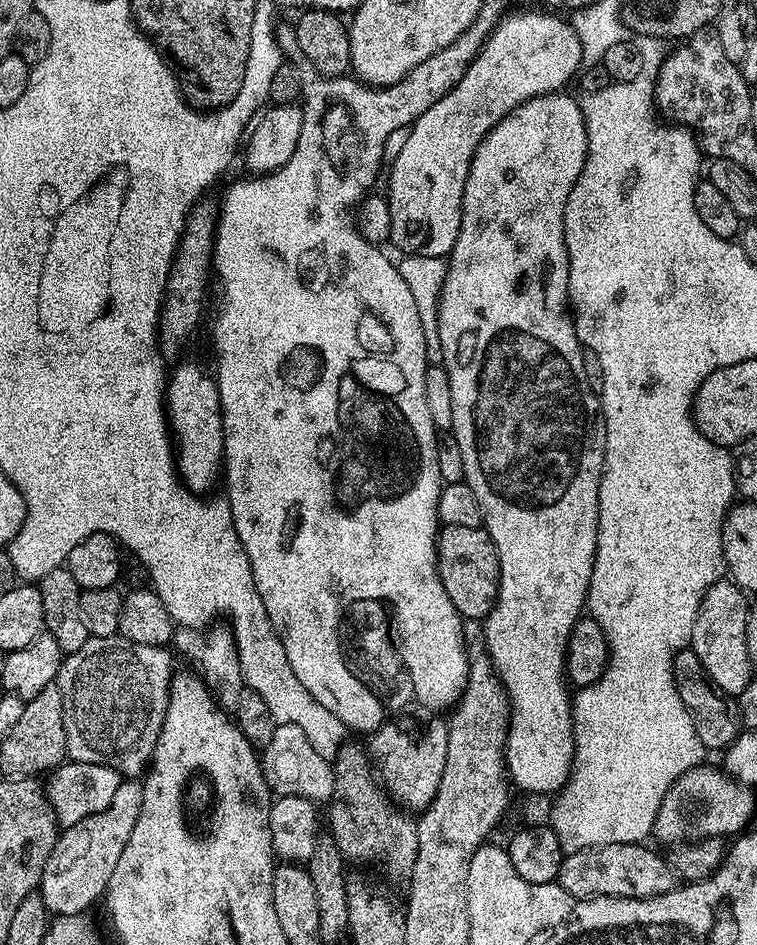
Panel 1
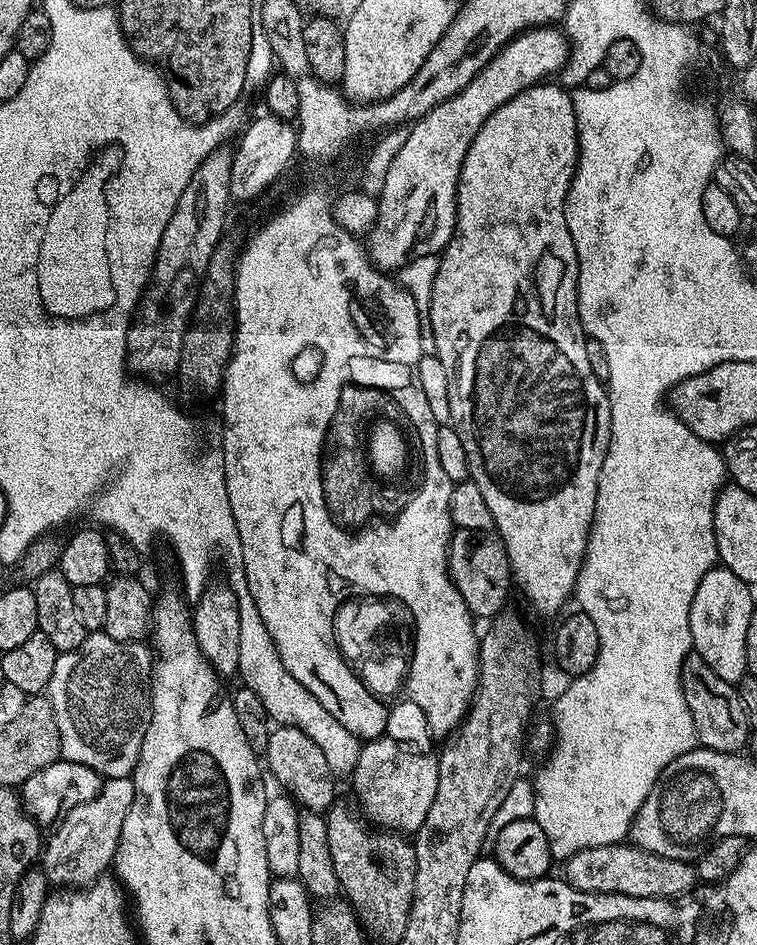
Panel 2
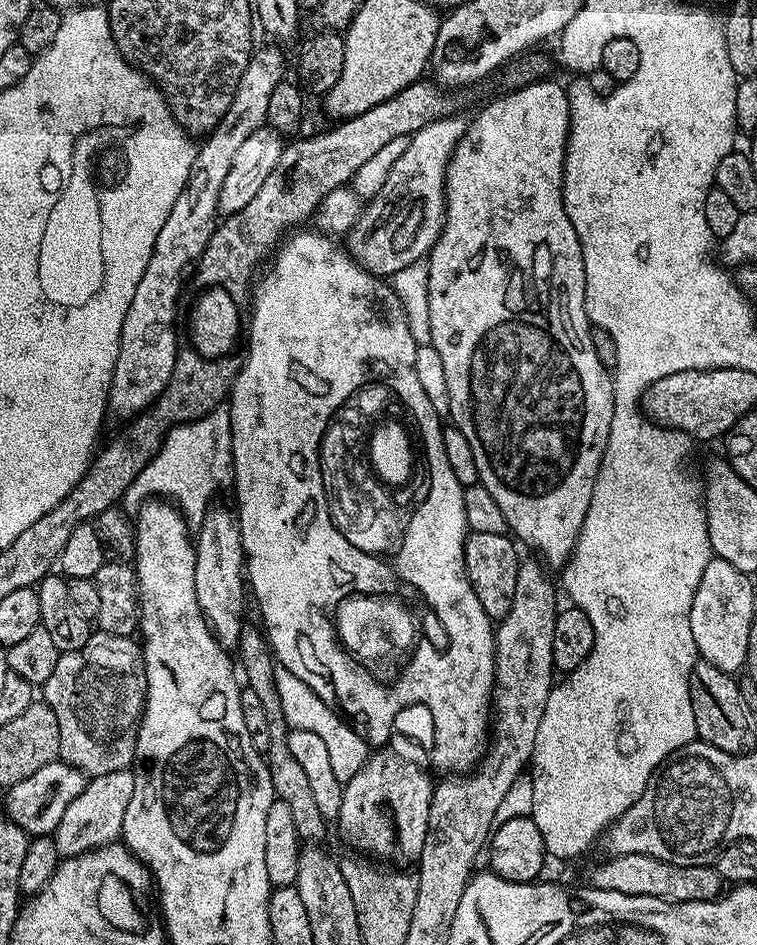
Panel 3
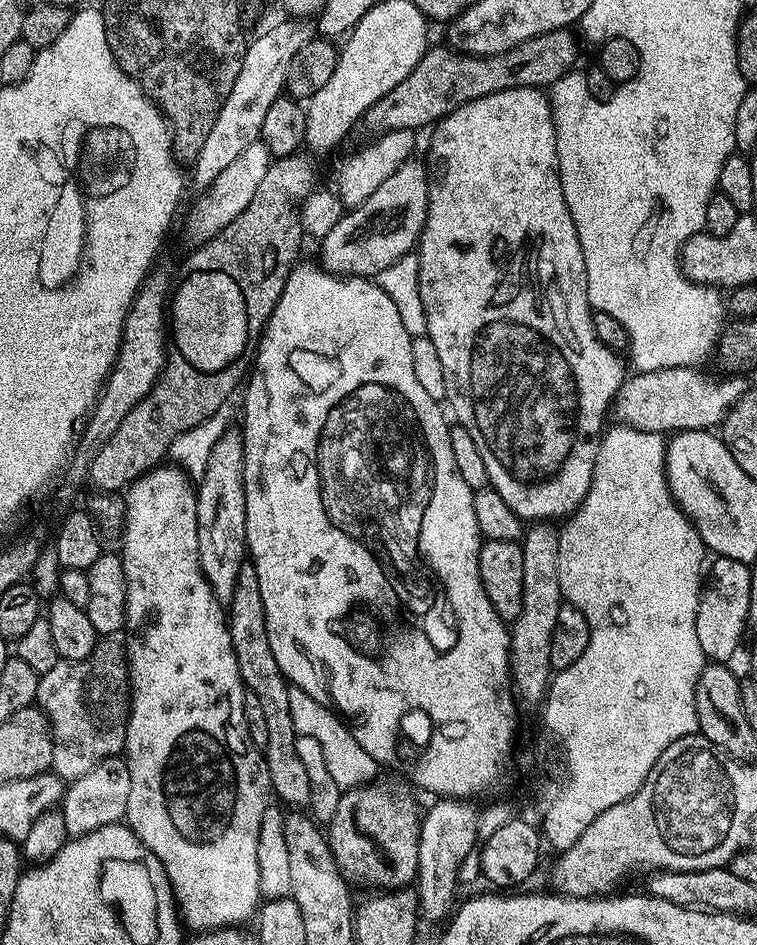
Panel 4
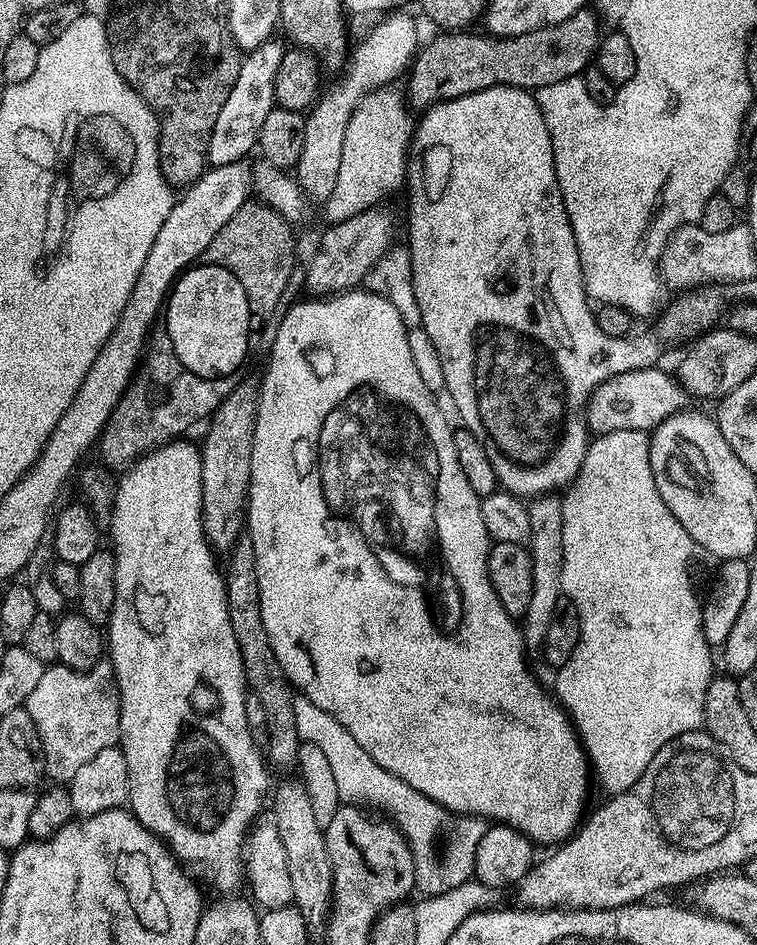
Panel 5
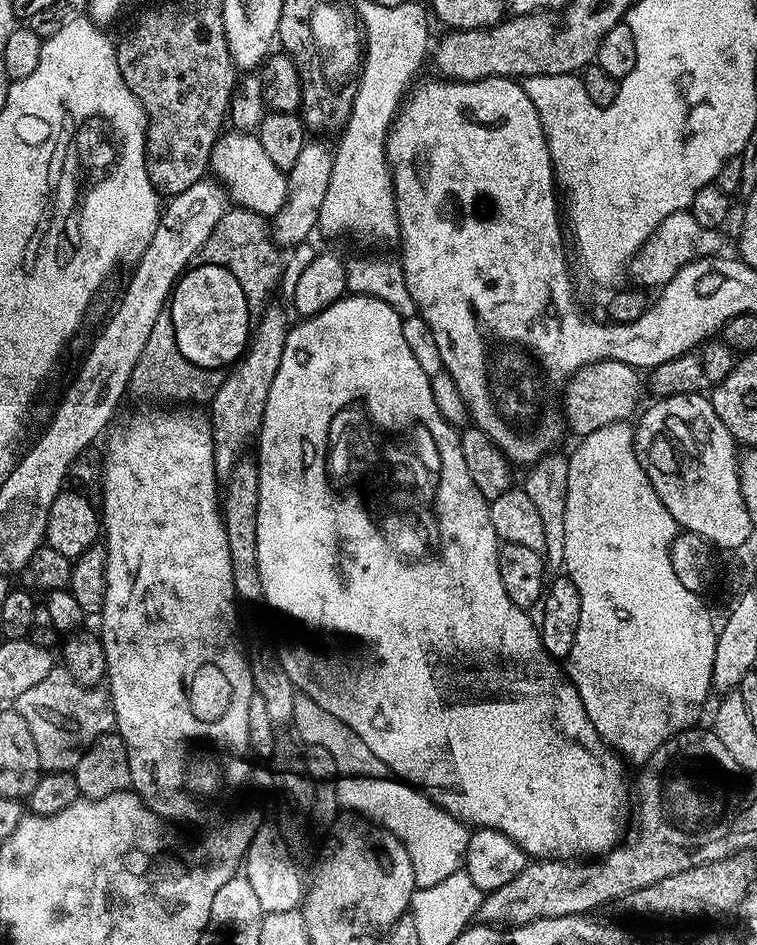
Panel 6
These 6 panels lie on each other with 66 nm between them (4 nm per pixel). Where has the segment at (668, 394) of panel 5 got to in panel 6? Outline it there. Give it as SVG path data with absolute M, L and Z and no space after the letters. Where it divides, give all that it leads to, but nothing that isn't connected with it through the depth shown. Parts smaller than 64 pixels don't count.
M600 360L597 364L588 364L573 372L562 393L562 416L567 427L571 431L573 428L578 434L577 437L583 438L603 433L619 420L631 421L641 407L640 376L637 369L617 360Z

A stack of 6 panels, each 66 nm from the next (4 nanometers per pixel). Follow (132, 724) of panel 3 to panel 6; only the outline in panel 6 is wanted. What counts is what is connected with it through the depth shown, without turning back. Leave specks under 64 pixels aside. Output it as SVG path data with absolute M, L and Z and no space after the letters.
M54 666L38 686L26 690L22 698L14 702L14 711L22 714L34 734L34 746L38 746L40 767L45 773L72 772L86 750L100 736L113 731L116 715L112 709L112 697L103 687L87 688L78 682L63 666Z

